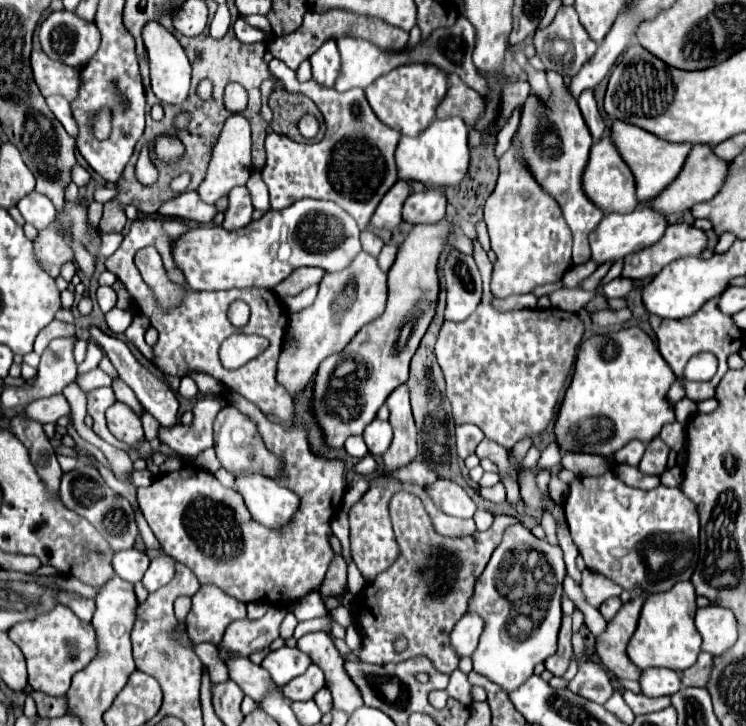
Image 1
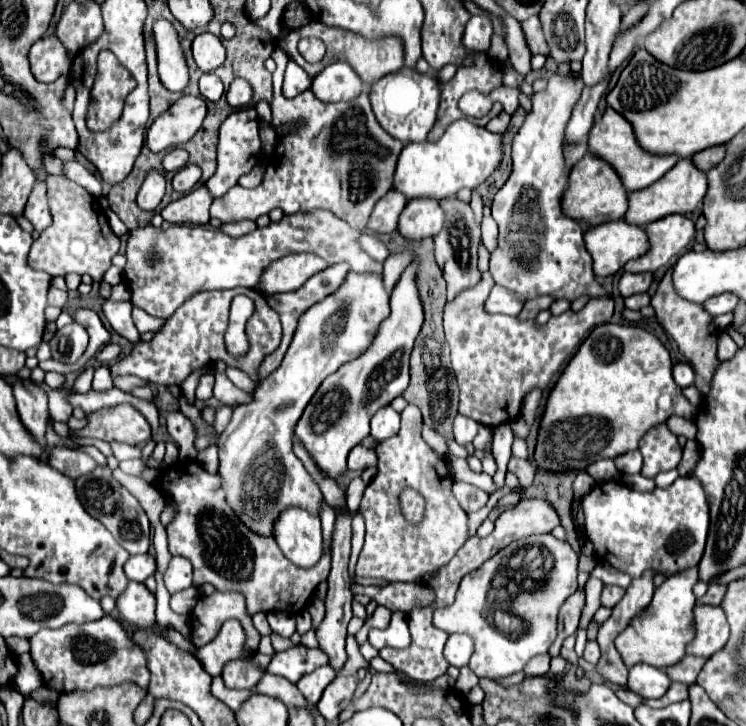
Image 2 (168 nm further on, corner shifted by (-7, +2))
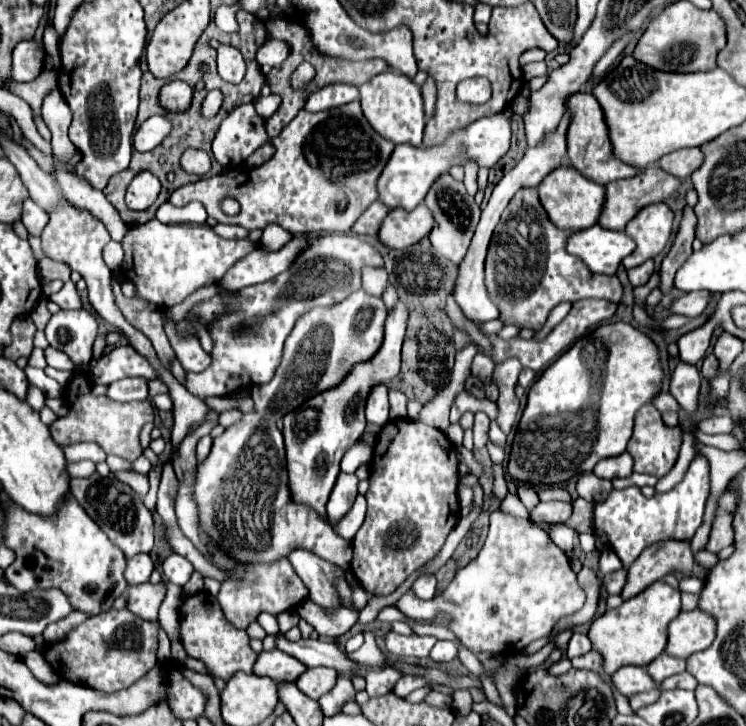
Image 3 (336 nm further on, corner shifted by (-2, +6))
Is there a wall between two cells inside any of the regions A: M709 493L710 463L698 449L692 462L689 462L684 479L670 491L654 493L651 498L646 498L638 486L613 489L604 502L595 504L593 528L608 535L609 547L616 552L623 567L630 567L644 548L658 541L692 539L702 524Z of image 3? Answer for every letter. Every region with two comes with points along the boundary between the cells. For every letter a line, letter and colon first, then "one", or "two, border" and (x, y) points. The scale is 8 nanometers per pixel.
A: one

